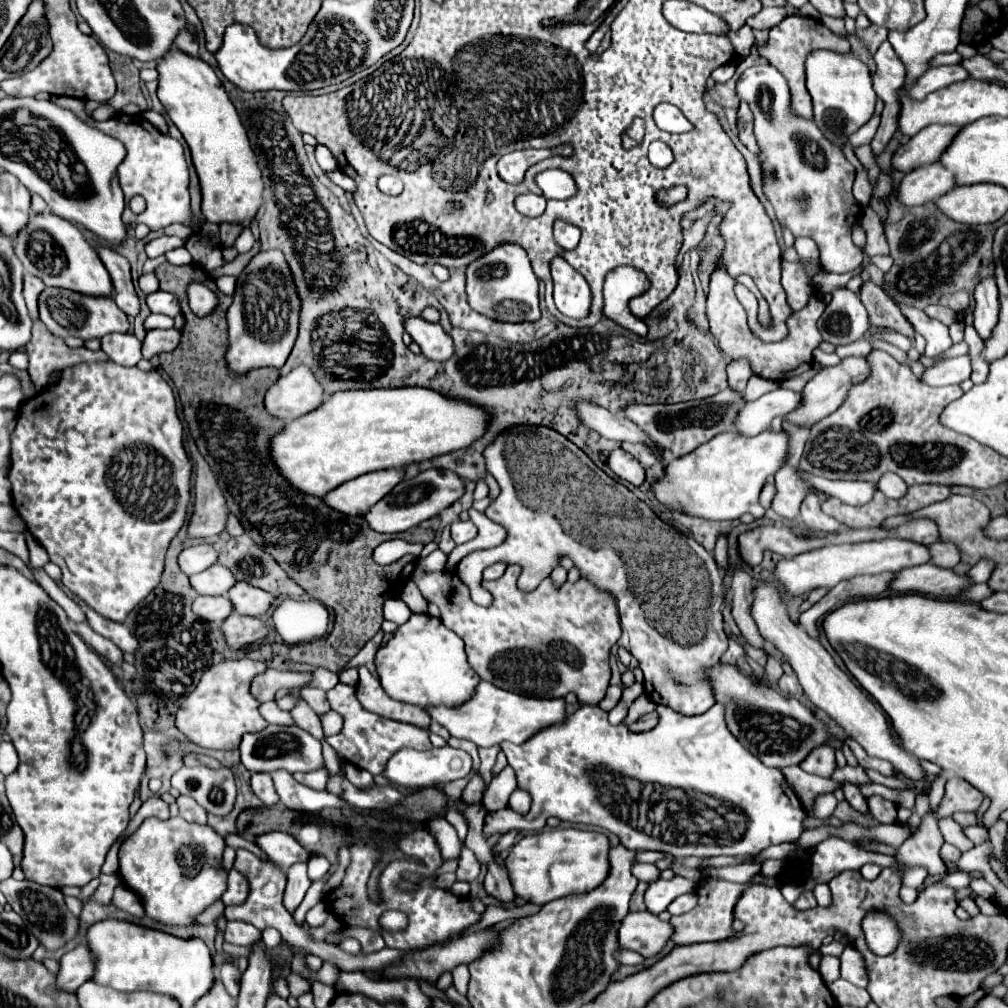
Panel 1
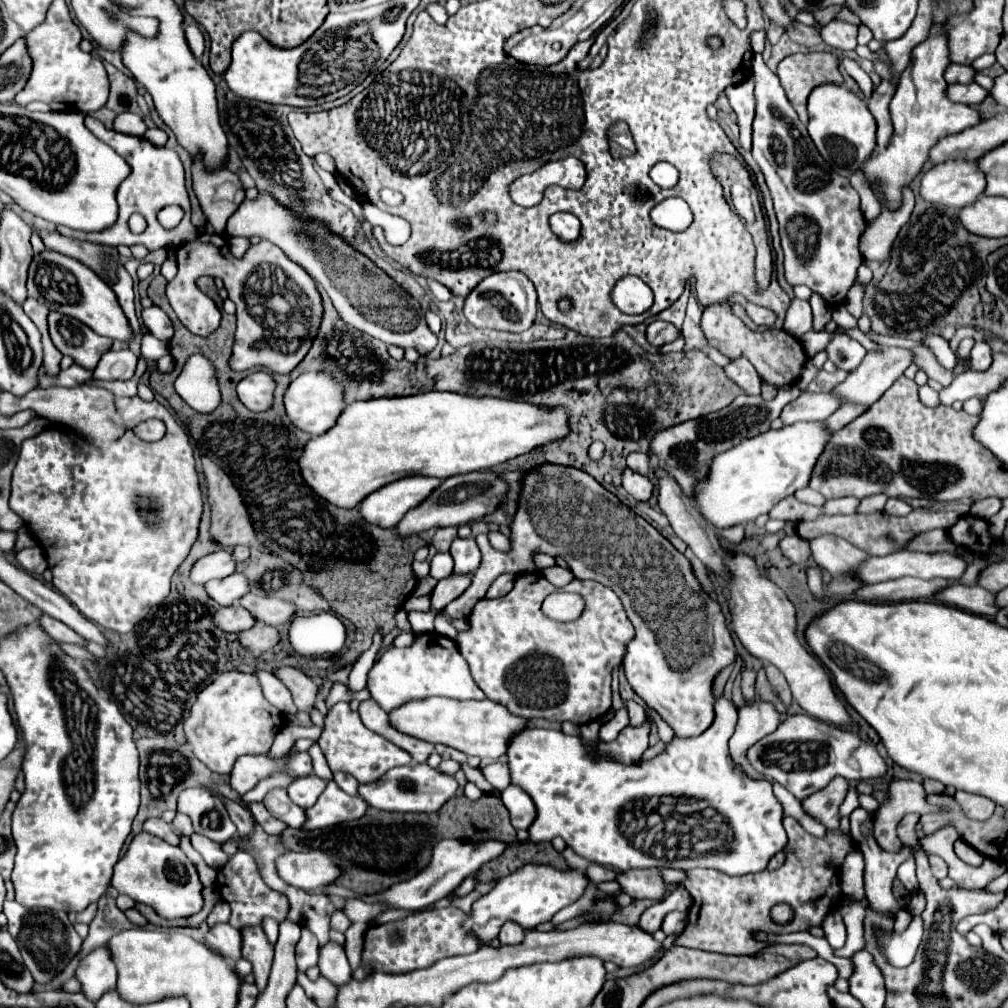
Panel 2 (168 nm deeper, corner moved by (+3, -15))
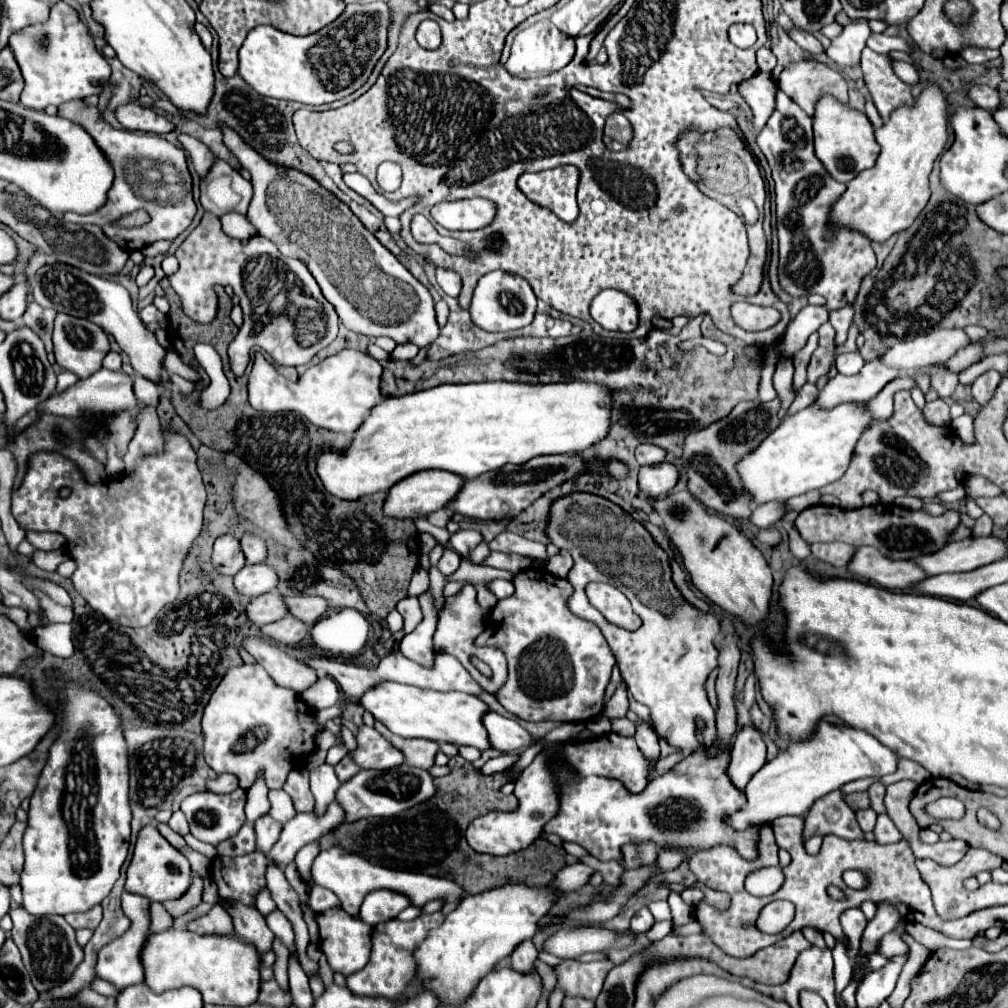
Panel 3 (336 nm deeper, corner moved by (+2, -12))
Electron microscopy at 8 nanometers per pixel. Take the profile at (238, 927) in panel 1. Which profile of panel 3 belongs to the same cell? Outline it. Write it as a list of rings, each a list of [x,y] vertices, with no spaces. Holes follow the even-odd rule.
[[[214,905],[206,915],[190,921],[186,925],[186,929],[194,931],[198,935],[230,935],[230,933],[234,933],[232,919],[222,905]]]

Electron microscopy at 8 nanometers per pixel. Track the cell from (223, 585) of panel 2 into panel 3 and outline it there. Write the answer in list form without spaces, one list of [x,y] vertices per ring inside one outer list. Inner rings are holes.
[[[266,563],[246,565],[234,577],[234,587],[248,597],[258,597],[262,593],[268,593],[276,589],[276,585],[278,585],[278,573]]]

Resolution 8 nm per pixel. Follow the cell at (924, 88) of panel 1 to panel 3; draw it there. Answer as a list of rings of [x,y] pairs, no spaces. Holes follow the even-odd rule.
[[[974,85],[970,89],[970,99],[974,101],[974,105],[988,109],[988,111],[996,111],[1002,105],[1002,97],[1000,97],[998,89],[992,89],[986,85]]]

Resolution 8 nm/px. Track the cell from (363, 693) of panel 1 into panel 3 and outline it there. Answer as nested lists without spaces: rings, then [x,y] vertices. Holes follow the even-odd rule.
[[[376,721],[376,729],[404,755],[406,765],[414,765],[420,769],[430,769],[434,765],[434,757],[438,753],[438,743],[430,739],[402,739],[390,733],[382,723]]]

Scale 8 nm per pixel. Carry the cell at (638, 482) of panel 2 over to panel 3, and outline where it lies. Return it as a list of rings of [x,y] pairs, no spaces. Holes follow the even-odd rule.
[[[658,463],[650,467],[640,467],[638,473],[638,487],[648,497],[662,497],[666,495],[680,479],[680,471],[672,463]]]

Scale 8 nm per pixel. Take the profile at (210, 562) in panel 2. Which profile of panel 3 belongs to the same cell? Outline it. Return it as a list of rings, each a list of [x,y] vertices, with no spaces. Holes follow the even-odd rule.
[[[220,535],[214,543],[212,563],[222,575],[236,575],[244,567],[244,553],[234,535]]]

